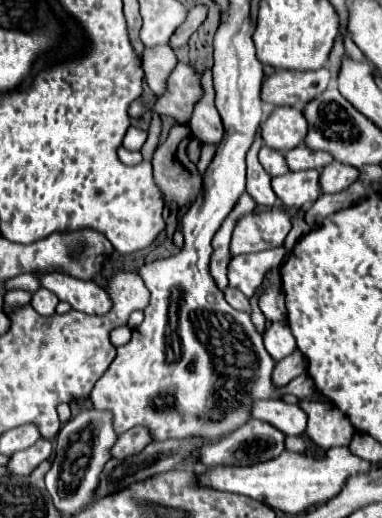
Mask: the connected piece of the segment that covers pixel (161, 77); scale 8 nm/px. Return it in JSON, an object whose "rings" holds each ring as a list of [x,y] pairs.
{"rings":[[[168,45],[156,46],[147,50],[143,56],[143,70],[147,74],[147,82],[155,94],[165,94],[169,72],[173,72],[178,60],[173,49]]]}

